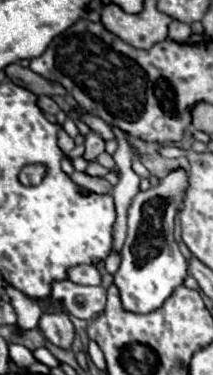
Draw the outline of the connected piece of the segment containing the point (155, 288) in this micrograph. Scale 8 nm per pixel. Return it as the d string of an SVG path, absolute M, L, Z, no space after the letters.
M175 170L157 186L139 192L133 198L127 216L127 240L121 250L121 264L115 272L115 284L121 292L123 308L137 314L147 314L163 306L163 302L183 284L187 276L185 258L173 238L173 220L187 188L187 174Z

